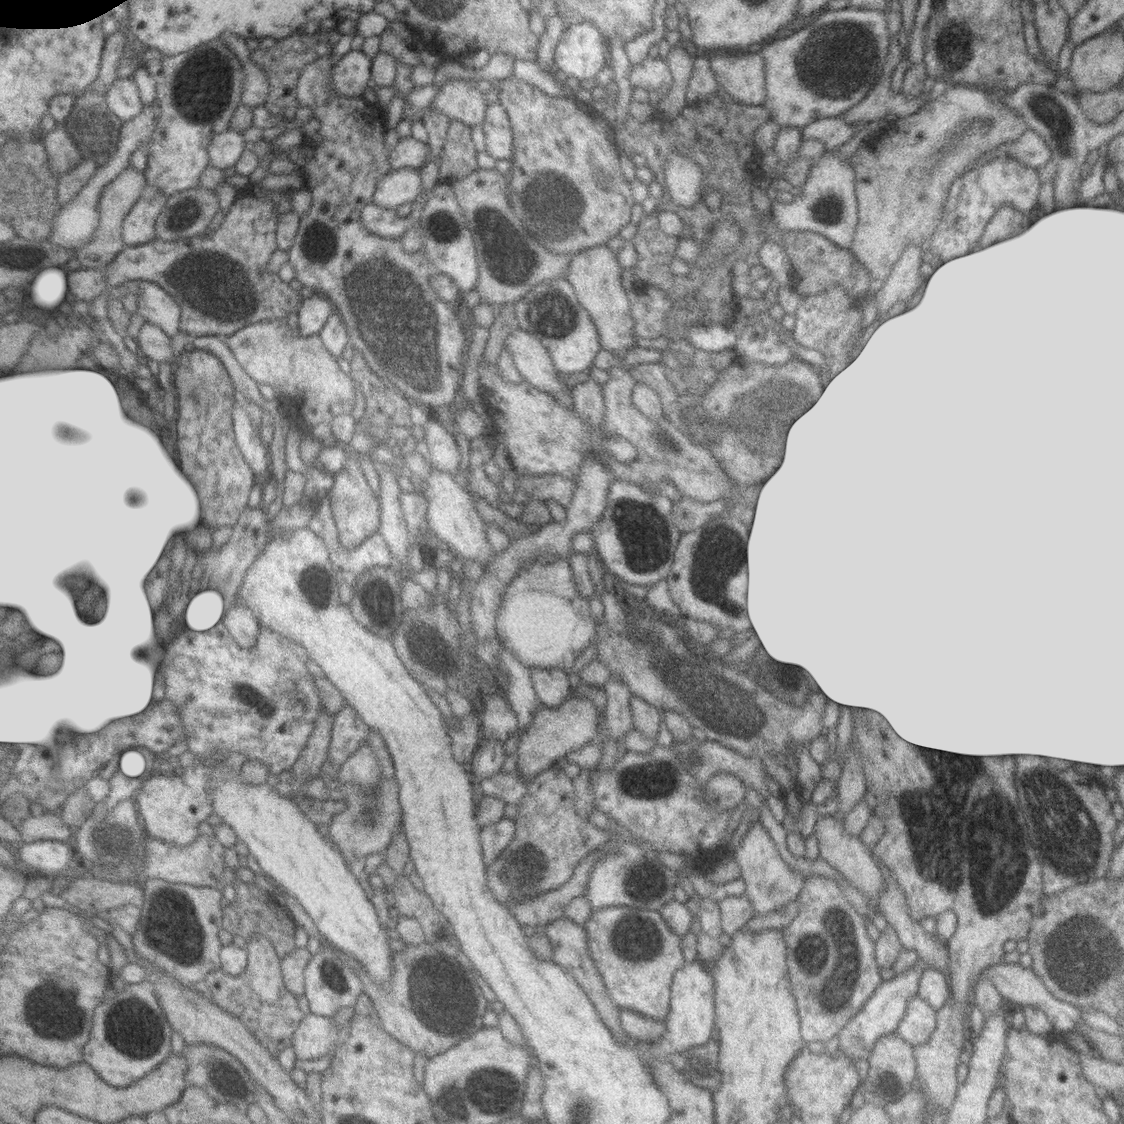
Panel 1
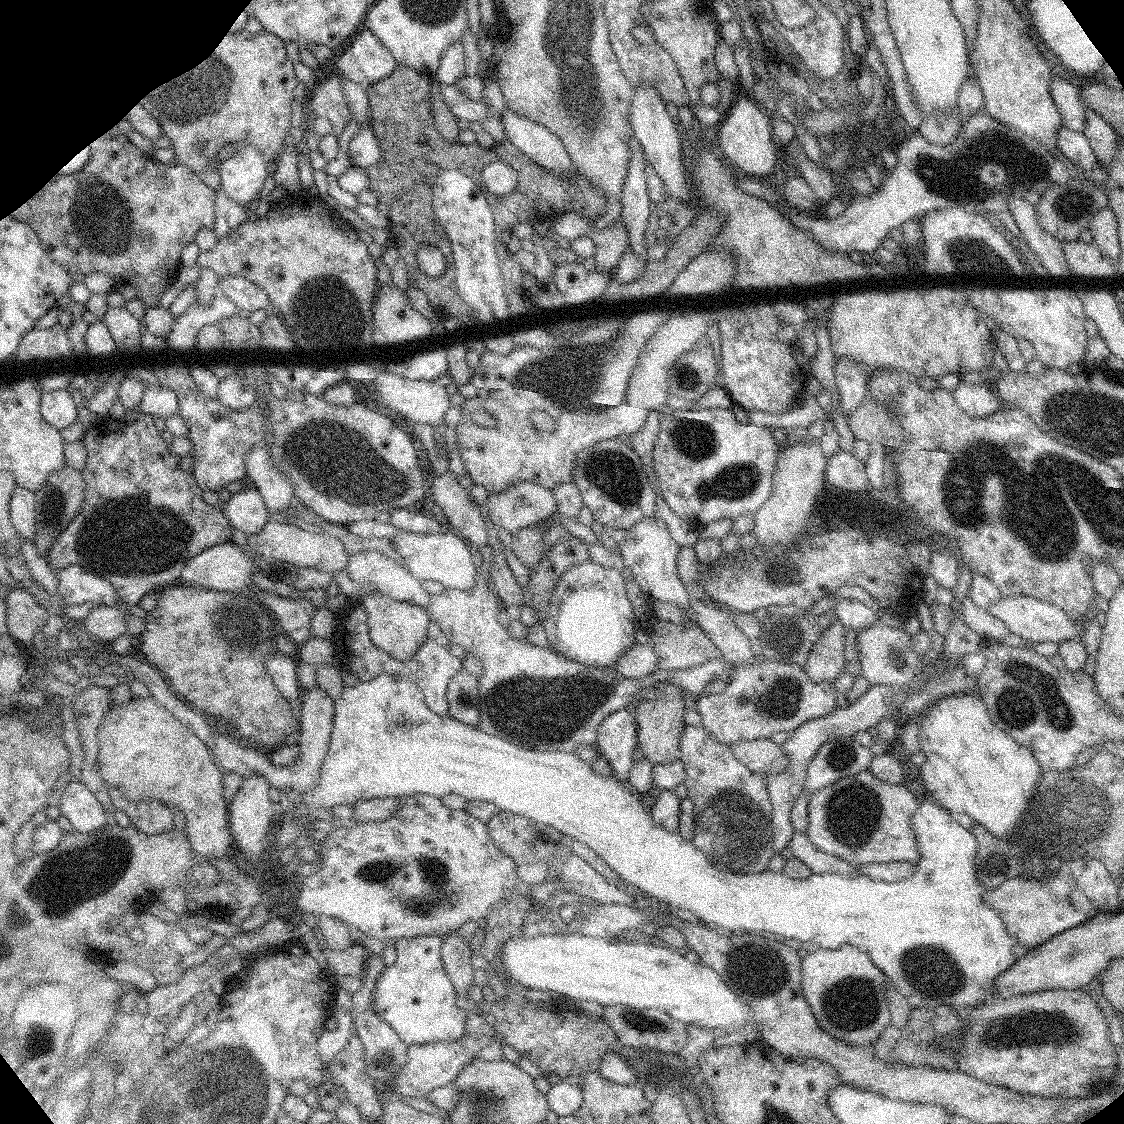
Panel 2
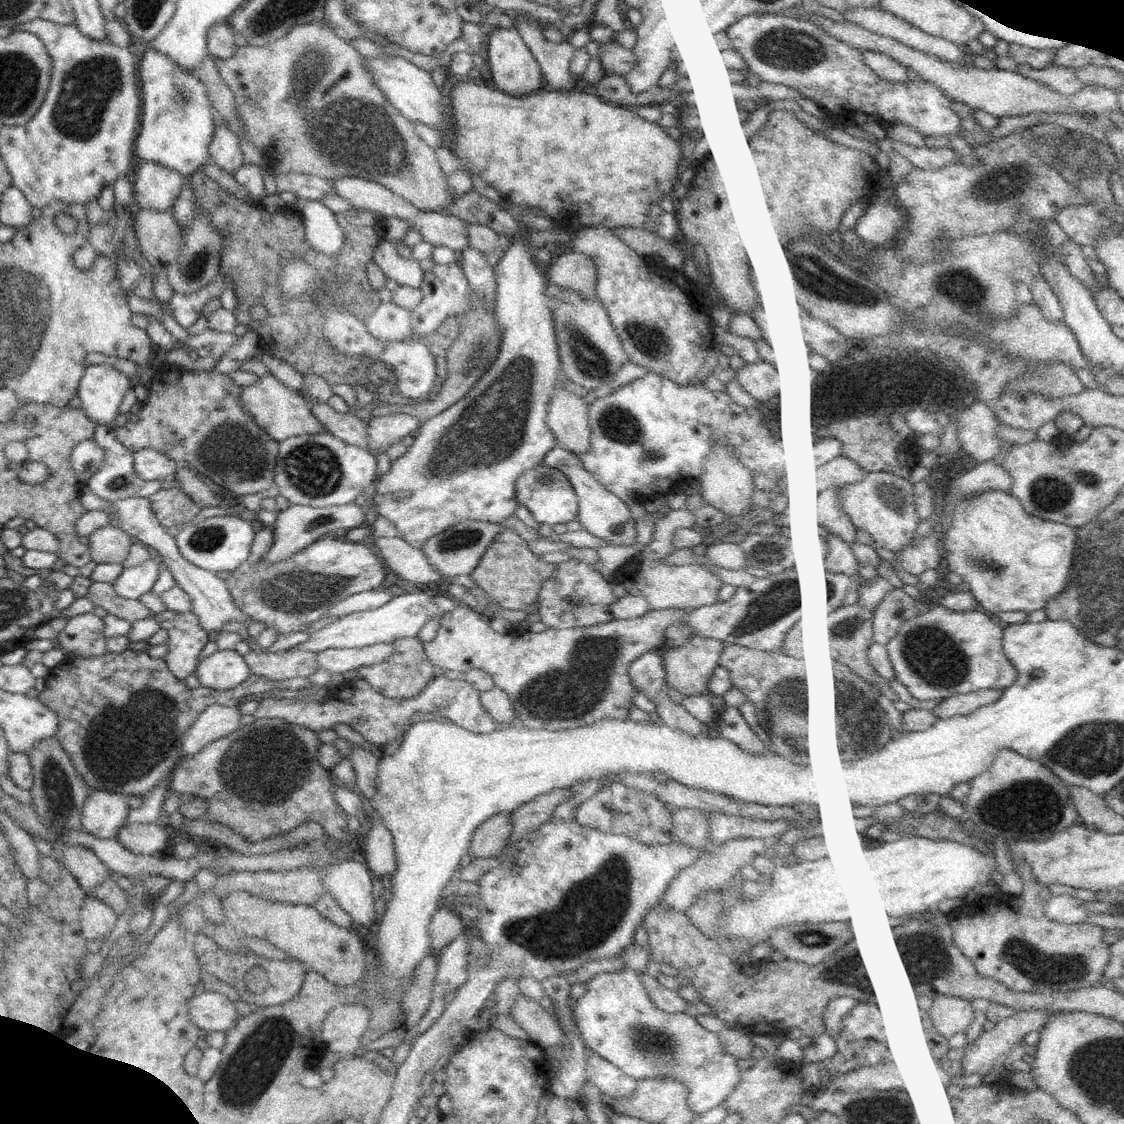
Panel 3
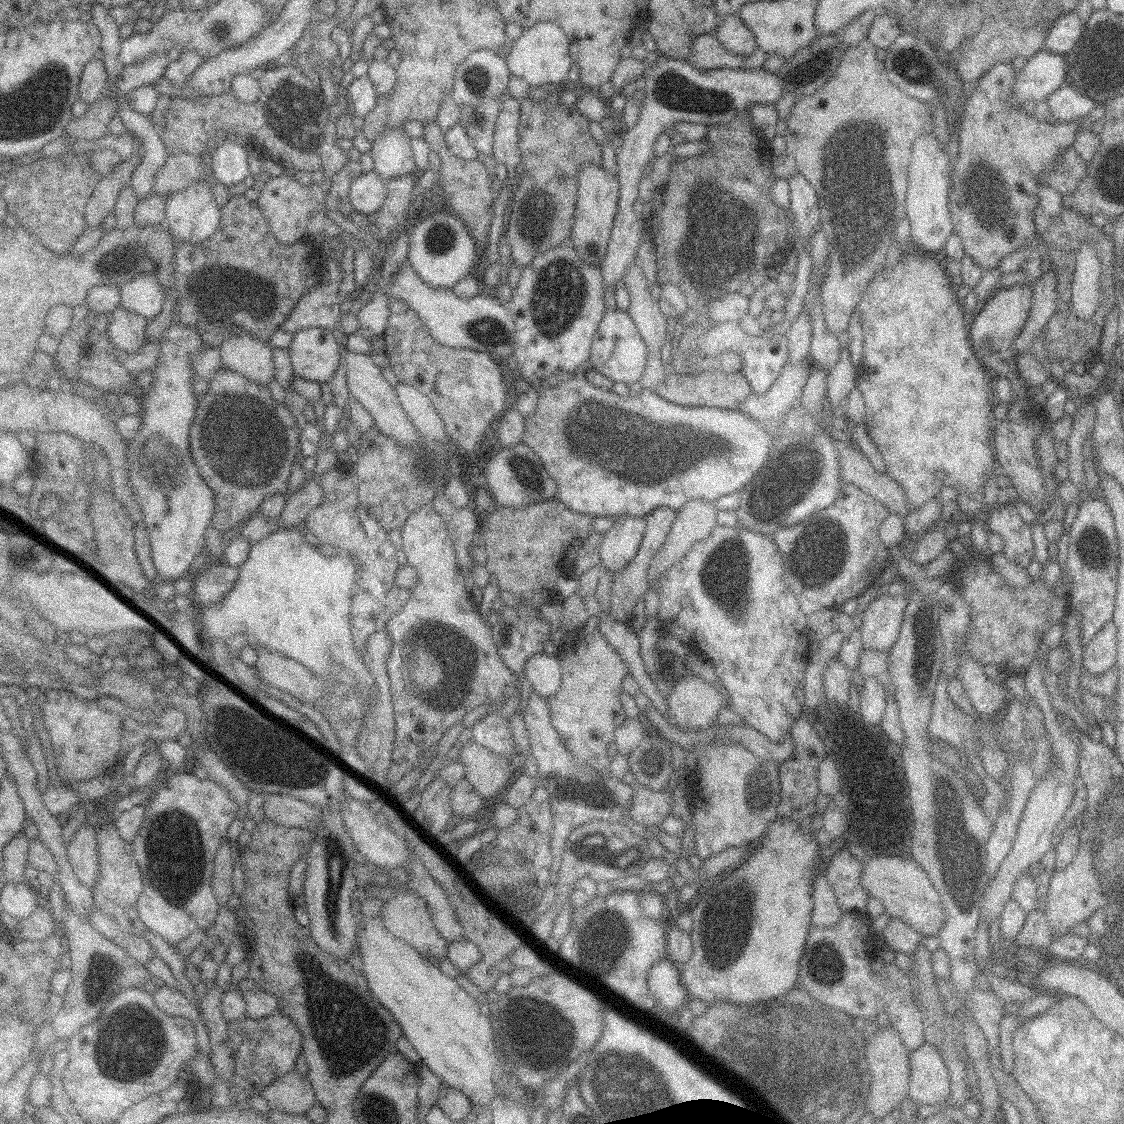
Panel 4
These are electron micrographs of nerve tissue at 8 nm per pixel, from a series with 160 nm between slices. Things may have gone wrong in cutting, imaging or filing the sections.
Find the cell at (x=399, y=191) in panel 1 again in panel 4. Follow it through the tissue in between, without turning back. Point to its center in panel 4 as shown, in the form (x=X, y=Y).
(x=368, y=194)

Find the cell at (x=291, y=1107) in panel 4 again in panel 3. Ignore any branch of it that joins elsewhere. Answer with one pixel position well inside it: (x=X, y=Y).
(x=952, y=1014)

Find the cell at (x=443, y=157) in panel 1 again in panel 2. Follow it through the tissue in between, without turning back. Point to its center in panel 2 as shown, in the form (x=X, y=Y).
(x=244, y=338)

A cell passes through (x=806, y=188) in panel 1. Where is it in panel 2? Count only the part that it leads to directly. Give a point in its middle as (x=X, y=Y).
(x=539, y=144)

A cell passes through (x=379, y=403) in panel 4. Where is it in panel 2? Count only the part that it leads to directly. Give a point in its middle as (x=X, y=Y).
(x=447, y=556)

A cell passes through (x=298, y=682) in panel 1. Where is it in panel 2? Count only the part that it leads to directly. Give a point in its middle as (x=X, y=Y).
(x=423, y=870)

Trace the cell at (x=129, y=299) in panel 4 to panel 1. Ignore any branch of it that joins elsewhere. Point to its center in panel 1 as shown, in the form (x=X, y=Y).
(x=157, y=307)

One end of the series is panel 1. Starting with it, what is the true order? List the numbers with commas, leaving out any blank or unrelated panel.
1, 2, 3, 4

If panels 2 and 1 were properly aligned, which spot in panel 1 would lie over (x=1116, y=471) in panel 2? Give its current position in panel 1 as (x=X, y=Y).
(x=1043, y=862)

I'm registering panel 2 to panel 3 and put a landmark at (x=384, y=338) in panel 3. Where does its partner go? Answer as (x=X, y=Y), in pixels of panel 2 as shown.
(x=515, y=304)

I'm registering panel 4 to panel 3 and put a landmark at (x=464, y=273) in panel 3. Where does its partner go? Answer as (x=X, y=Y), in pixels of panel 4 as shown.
(x=790, y=357)

